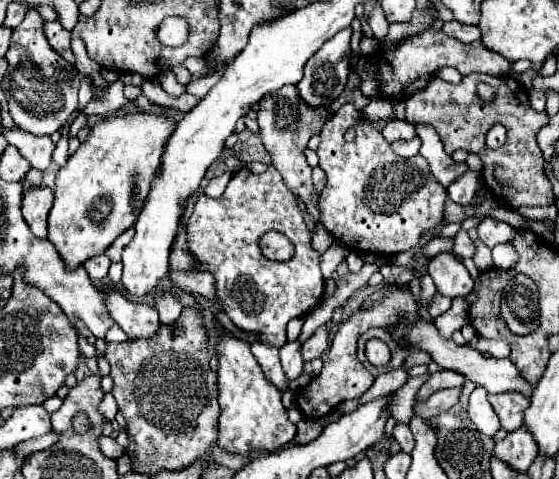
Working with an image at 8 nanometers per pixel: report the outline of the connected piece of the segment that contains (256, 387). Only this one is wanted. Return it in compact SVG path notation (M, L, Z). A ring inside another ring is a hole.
M223 336L217 346L219 356L219 438L217 444L229 452L239 456L251 456L255 450L273 452L285 444L289 444L297 426L289 422L287 410L281 404L281 392L269 384L259 362L249 350L249 344L231 336Z

